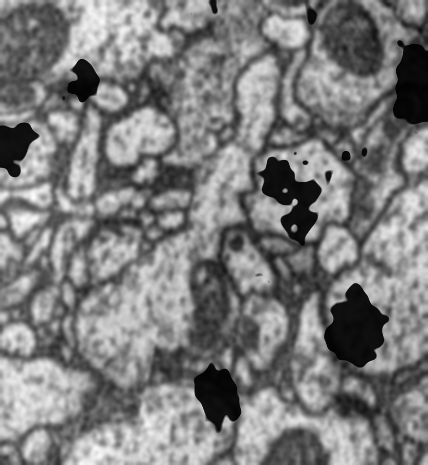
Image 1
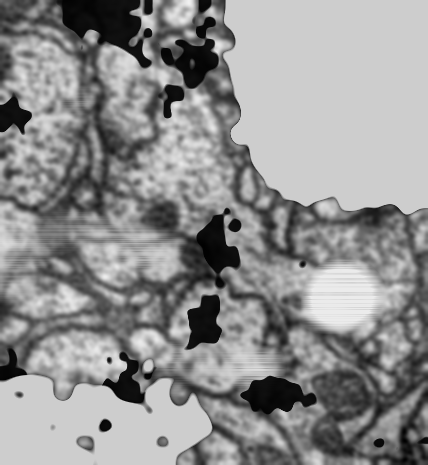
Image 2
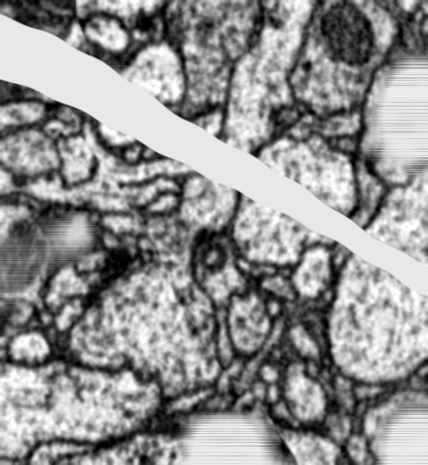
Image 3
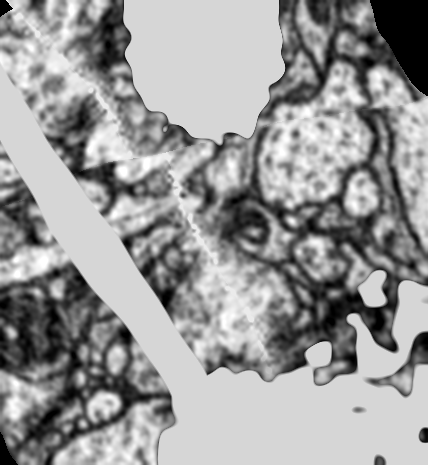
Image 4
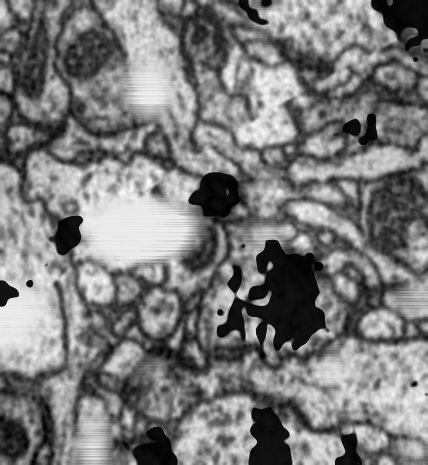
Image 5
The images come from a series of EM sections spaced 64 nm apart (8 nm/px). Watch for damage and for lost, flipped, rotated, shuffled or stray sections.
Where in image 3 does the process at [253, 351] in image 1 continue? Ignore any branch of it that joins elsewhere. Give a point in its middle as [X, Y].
[249, 322]

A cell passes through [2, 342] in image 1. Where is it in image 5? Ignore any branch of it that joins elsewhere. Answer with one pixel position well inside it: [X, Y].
[380, 323]

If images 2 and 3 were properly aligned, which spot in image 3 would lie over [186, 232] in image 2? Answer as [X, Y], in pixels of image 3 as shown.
[195, 273]

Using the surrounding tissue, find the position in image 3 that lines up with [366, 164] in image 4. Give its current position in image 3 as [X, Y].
[330, 250]

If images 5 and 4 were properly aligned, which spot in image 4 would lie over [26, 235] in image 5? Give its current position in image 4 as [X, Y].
[419, 123]

